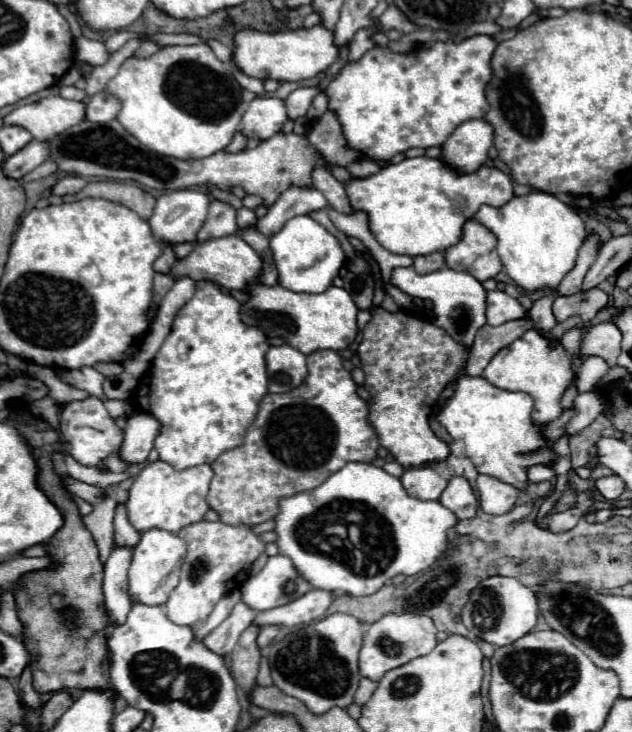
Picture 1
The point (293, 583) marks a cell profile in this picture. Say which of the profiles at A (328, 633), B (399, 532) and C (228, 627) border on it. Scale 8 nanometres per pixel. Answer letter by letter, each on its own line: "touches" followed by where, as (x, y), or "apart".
A: apart
B: touches (296, 569)
C: touches (249, 605)

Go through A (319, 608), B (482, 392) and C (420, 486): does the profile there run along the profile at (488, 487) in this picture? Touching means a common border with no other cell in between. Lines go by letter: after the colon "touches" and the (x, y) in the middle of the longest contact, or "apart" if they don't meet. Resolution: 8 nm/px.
A: apart
B: touches (500, 480)
C: apart

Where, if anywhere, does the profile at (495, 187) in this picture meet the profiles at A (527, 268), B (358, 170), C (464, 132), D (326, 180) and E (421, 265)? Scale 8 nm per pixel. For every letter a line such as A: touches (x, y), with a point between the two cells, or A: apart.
A: touches (493, 205)
B: touches (368, 175)
C: touches (459, 169)
D: touches (348, 198)
E: touches (428, 253)

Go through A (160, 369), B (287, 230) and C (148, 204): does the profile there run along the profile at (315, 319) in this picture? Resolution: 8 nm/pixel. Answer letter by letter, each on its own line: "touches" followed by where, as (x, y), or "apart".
A: touches (251, 325)
B: touches (304, 291)
C: apart

